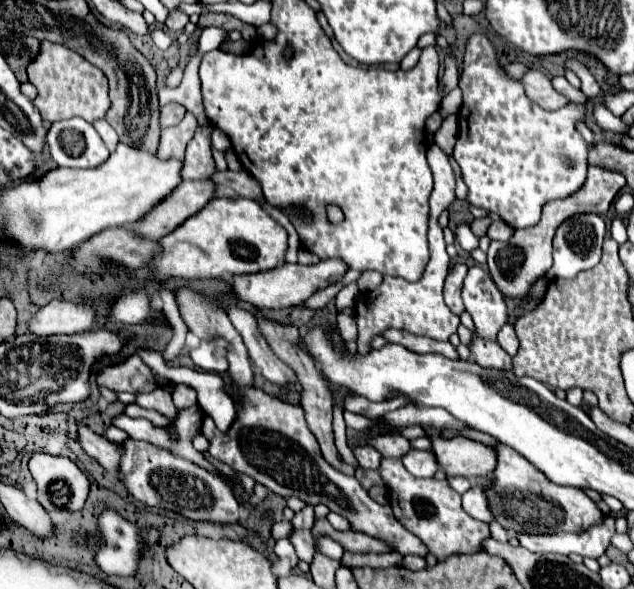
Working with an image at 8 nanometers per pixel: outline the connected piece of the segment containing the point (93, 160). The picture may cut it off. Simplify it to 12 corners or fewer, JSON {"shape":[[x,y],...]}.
{"shape":[[83,118],[53,122],[57,166],[95,168],[109,158]]}

